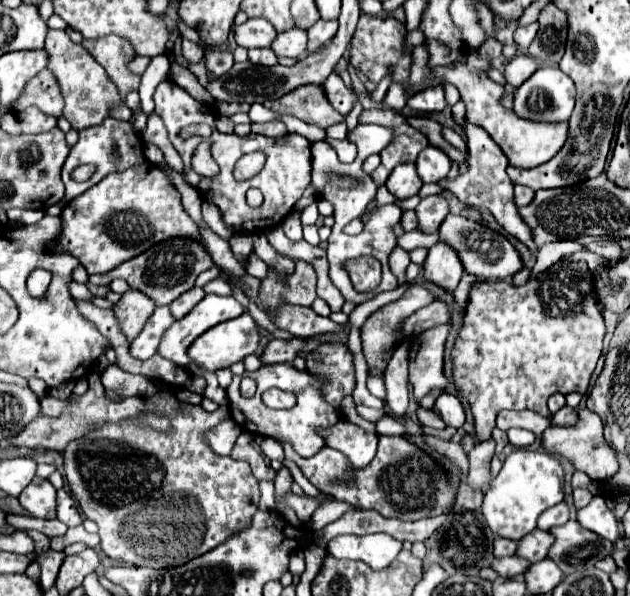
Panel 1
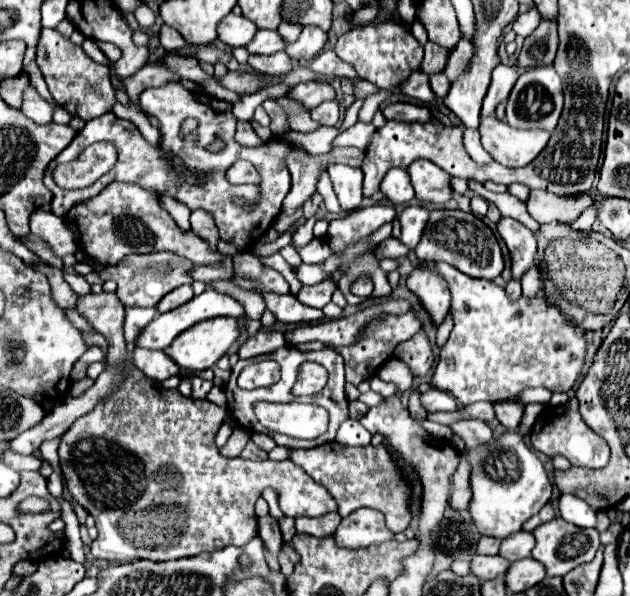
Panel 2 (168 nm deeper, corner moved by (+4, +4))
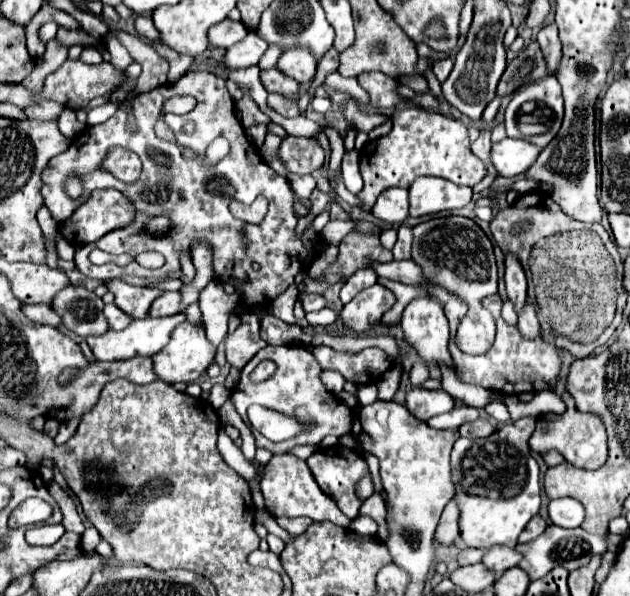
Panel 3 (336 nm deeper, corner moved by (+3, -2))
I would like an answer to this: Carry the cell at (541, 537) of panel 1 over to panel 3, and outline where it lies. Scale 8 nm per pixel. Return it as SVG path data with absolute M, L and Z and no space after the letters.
M495 545L495 547L491 547L491 549L487 551L485 559L483 559L483 563L485 563L489 569L497 571L497 575L501 575L503 571L515 567L519 561L521 561L521 553L519 553L517 549L513 549L513 547L505 547L505 545Z

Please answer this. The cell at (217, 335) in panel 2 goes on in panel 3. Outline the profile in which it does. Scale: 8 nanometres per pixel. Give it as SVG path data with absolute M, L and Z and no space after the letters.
M183 323L181 327L177 327L177 331L173 331L171 341L157 353L153 355L153 365L155 365L155 373L161 381L165 383L193 383L197 381L207 367L213 363L217 353L217 347L213 347L213 343L207 339L205 335L205 327L203 325L195 325L195 323Z

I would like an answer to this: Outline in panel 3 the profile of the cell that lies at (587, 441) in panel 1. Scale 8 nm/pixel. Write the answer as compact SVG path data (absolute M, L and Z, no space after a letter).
M563 393L563 401L567 405L565 413L561 413L561 415L547 413L547 415L541 415L537 419L537 429L529 439L529 447L541 455L545 451L555 449L565 457L567 463L571 463L575 467L599 469L607 461L607 435L605 435L605 427L603 427L601 419L597 415L579 413L575 409L575 401L569 393Z

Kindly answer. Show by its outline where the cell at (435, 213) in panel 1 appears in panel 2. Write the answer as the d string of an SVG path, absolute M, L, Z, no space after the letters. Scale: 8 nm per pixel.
M410 205L402 211L402 215L398 219L400 219L400 225L402 225L400 241L408 249L414 249L418 245L420 237L422 237L426 221L428 221L428 209L418 207L418 205Z

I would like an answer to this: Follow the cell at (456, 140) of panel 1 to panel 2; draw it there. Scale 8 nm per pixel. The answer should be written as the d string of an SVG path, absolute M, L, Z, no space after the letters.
M470 181L470 191L478 193L478 195L484 197L486 201L494 203L494 205L500 209L502 215L520 221L522 225L526 225L526 227L528 227L530 231L534 231L534 233L538 231L538 223L530 217L530 213L526 211L526 203L520 201L518 197L514 197L514 195L510 195L510 193L492 193L492 191L486 191L484 185L480 185L480 183L476 183L476 181Z

